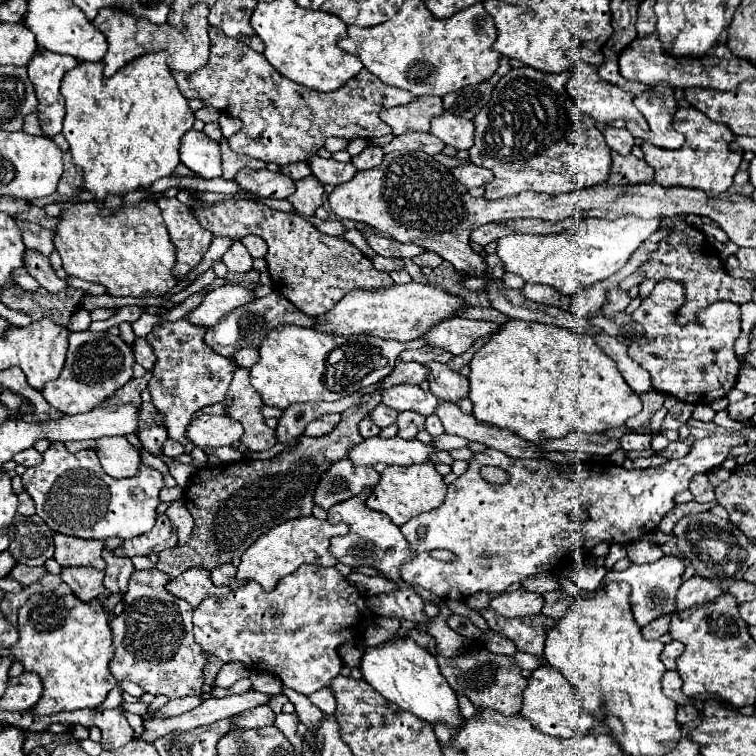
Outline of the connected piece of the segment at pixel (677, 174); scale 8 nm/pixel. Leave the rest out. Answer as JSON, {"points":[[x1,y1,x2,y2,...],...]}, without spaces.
{"points":[[679,108,677,128,683,134,687,134,685,144,681,148,665,150,665,148,657,148,649,142,643,142,643,146,641,146,645,152,645,162,649,166,653,166,653,170,655,170,655,182,661,186,699,188,699,190,707,192,707,196,723,194,733,184,733,176,739,170,739,164,743,160,743,156,739,152,725,148,735,140,735,134,729,130,729,126,709,120,697,108]]}

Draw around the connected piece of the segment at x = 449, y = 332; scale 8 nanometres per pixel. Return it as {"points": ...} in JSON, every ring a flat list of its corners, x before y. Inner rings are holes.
{"points":[[449,318,437,324,437,328,429,330,425,334,425,340,429,340,431,346,439,346,455,356,469,350,469,346,475,344,475,340,485,338,493,332,497,332,501,326,495,322,483,322,483,320,467,320,467,318]]}

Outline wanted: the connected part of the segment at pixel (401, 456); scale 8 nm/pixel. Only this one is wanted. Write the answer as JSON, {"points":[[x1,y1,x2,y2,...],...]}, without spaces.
{"points":[[399,436,395,438,367,438,359,444,355,444,347,458,351,464,357,466,375,466,379,462,383,464,397,464,397,466,411,466,427,462,427,458,435,452,431,444,423,444,419,440,403,440]]}

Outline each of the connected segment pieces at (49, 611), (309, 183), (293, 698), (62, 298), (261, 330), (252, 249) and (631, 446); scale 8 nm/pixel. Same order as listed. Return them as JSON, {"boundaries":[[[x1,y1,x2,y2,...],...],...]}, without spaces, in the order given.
{"boundaries":[[[37,592,19,608,19,640,4,653,21,660,27,672,37,672,43,680,43,696,33,714,57,714,63,710,95,708,99,706,117,680,111,676,107,664,113,658,115,646,111,642,109,614,103,602,89,604,77,600,75,594]],[[315,176,295,180,295,192,287,196,287,200,295,206,297,214,313,216,313,212,323,204,323,186]],[[283,688,283,694,289,698,289,702,295,706,295,714,299,716,299,720,309,726,309,728,315,728,321,724,321,710,303,694,291,690,291,688]],[[13,284,9,290,1,290,1,302,9,306,11,310,25,312,31,316,31,320,41,320,41,318,51,318,59,326,67,326,69,318,77,308,81,308,81,298,83,290,67,286,65,290,51,294,45,288,39,288,35,292,27,292,21,286]],[[271,292,265,298,257,298,251,304,245,304,241,308,235,308,233,312,229,312,221,322,217,322,213,328,207,330,205,334,205,342,221,356,233,356,235,350,245,348,245,346,253,346,259,348,259,344,263,342,263,338,267,336,267,332,271,332,273,328,281,326,281,324,295,324,295,326,305,326,305,328,313,328,317,324,317,318,311,318,307,314,303,314,301,310,297,310,289,300,285,300,281,294]],[[245,236,245,238,241,238,241,242,245,244,245,248,249,250,249,254,253,258,263,258,267,254,267,244,259,236]],[[625,434,621,438,621,448,625,452,631,450,649,450,651,448,651,434]]]}

